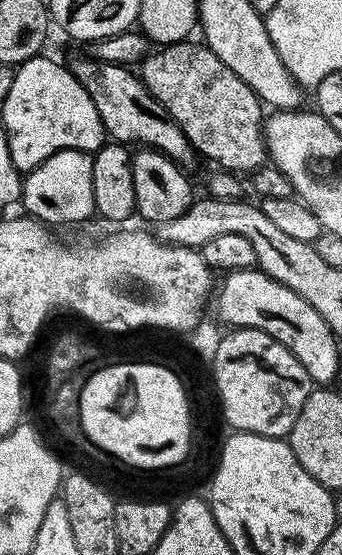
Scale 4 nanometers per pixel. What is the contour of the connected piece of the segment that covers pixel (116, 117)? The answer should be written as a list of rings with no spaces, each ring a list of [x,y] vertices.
[[[79,55],[70,61],[74,79],[86,87],[90,99],[94,99],[94,107],[98,107],[98,115],[104,124],[104,132],[113,142],[133,143],[140,147],[156,149],[165,153],[169,159],[181,167],[188,167],[198,154],[186,135],[169,117],[166,107],[158,103],[150,95],[143,81],[129,66],[116,65],[114,62],[93,61],[85,55]]]

